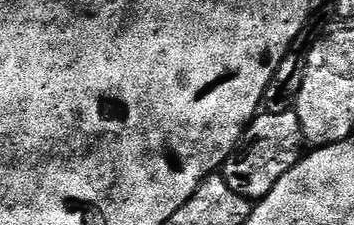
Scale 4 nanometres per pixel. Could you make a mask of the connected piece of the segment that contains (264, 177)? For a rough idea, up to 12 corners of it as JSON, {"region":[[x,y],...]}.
{"region":[[264,110],[221,174],[258,201],[304,154],[295,110]]}

